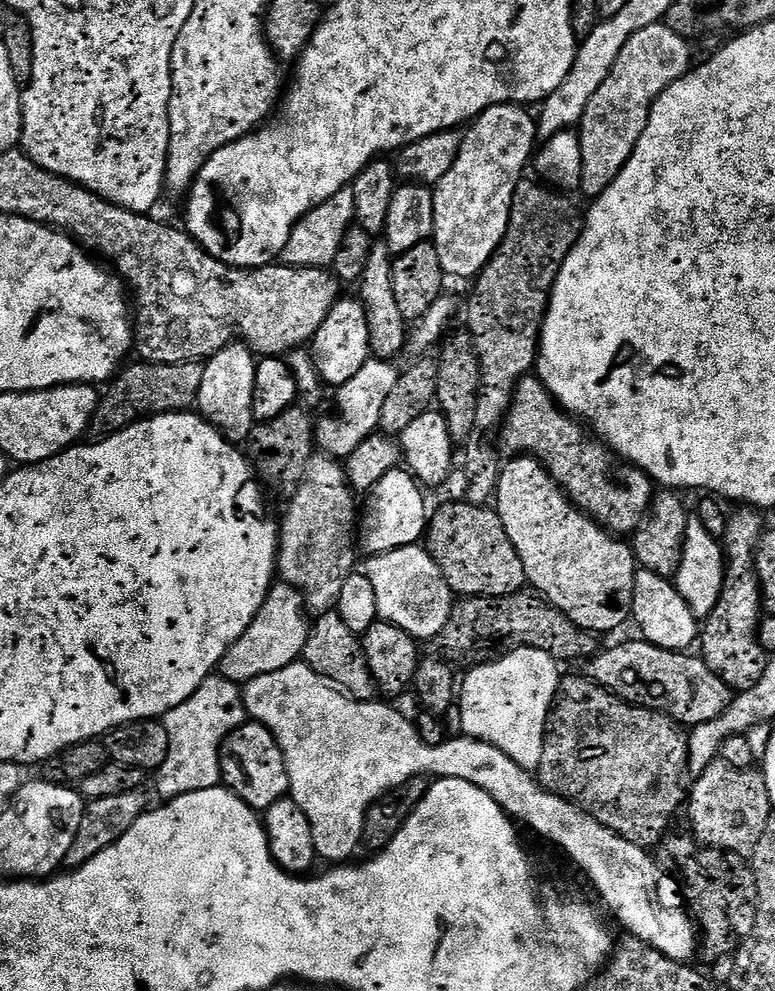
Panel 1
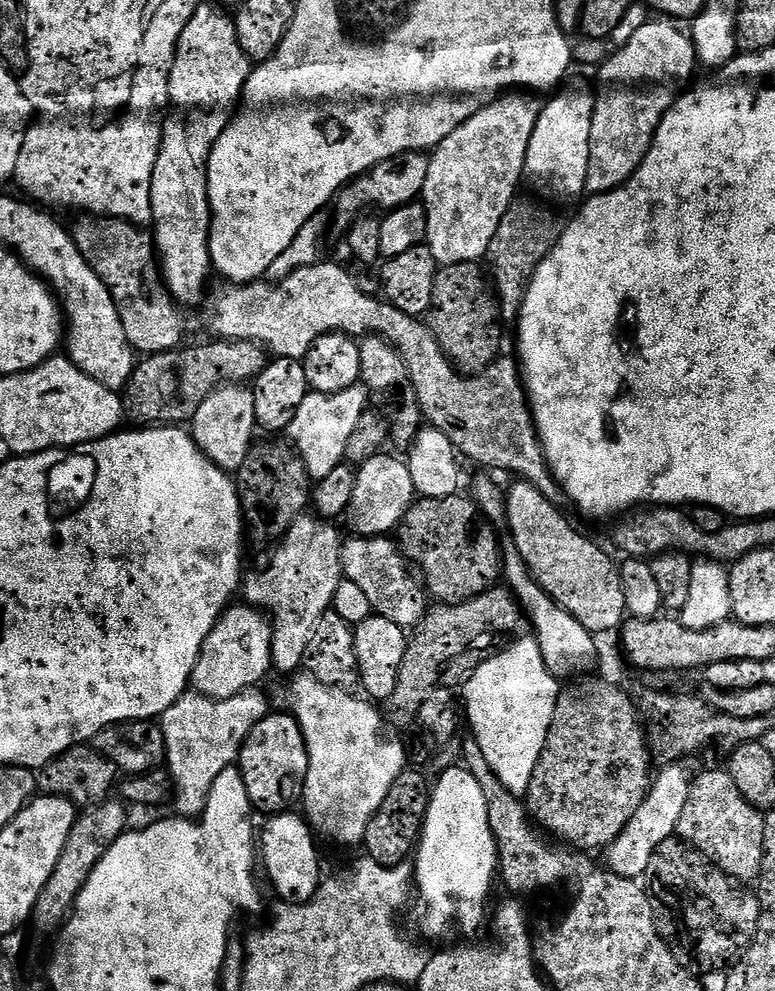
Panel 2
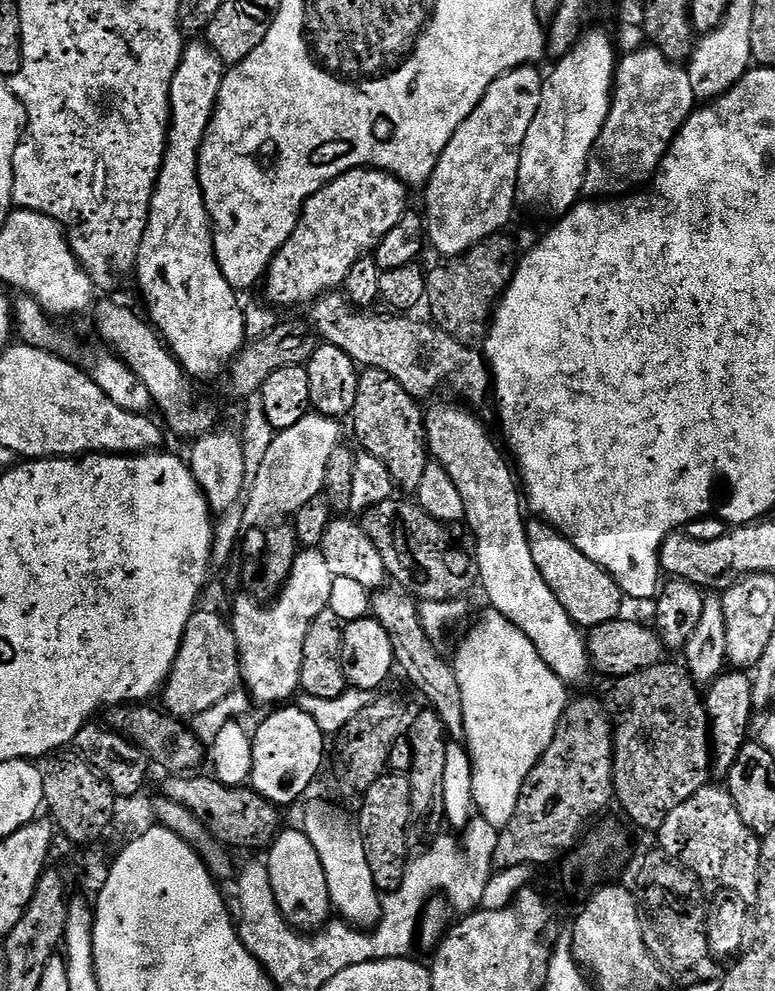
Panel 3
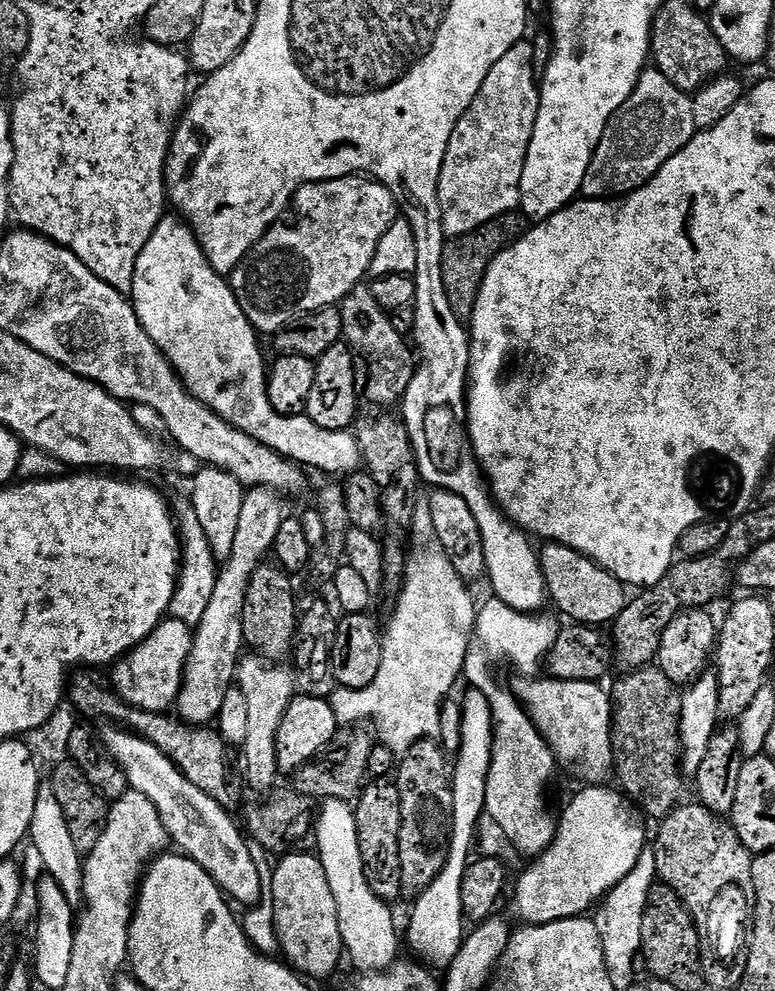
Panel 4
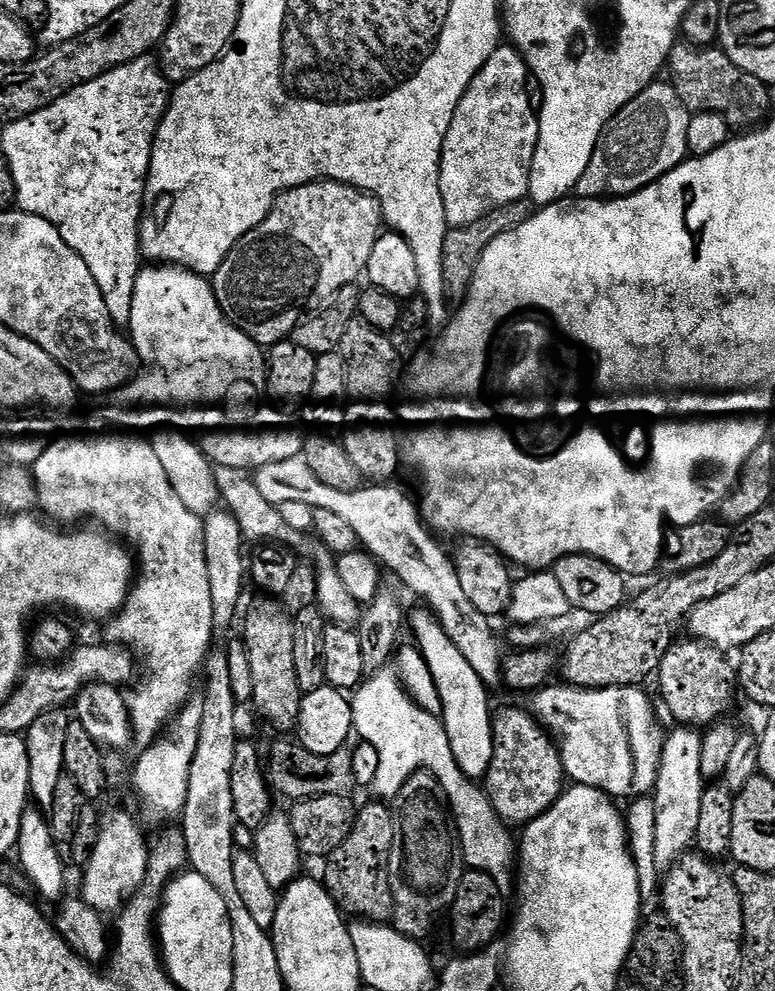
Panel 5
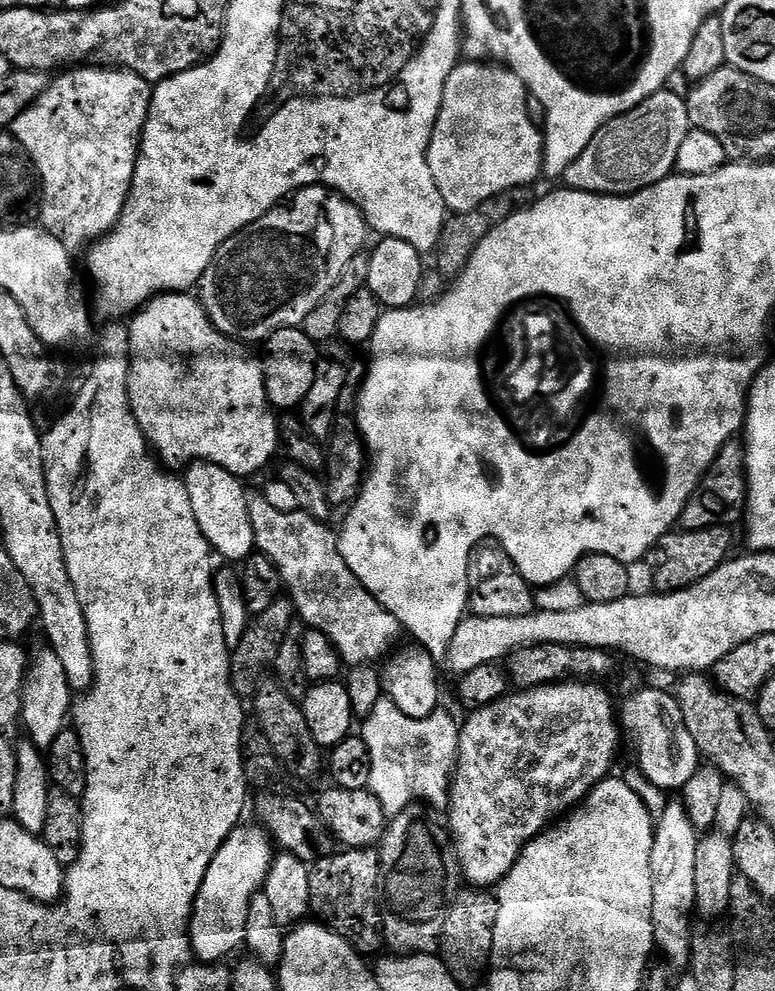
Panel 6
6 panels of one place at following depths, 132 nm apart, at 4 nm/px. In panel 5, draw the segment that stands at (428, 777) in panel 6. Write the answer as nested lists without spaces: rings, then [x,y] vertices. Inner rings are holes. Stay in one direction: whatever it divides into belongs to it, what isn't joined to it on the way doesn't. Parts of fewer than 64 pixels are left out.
[[[393,667],[383,668],[365,679],[360,688],[352,696],[352,722],[355,733],[361,741],[374,746],[378,753],[378,778],[374,778],[371,791],[377,792],[380,798],[395,798],[402,790],[402,786],[416,772],[432,771],[442,779],[442,788],[446,792],[448,804],[451,806],[452,817],[459,834],[460,850],[463,854],[465,867],[475,872],[484,872],[494,879],[503,897],[515,893],[517,885],[516,869],[518,866],[518,844],[512,838],[511,829],[504,823],[493,808],[487,791],[480,787],[469,776],[456,774],[453,780],[448,778],[448,764],[450,768],[450,753],[448,751],[448,736],[444,733],[443,721],[436,715],[422,710],[409,696],[404,688],[399,673]]]

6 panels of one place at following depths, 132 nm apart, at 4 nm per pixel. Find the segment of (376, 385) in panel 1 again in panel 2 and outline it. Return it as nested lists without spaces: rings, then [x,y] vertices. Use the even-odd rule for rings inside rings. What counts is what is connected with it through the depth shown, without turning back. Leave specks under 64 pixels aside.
[[[363,383],[329,396],[309,391],[308,396],[302,398],[302,406],[298,406],[298,414],[294,414],[294,422],[290,422],[286,436],[304,460],[306,470],[313,481],[326,478],[326,474],[330,474],[334,466],[345,463],[346,446],[357,429],[358,422],[365,412],[369,411],[368,400],[370,401],[370,393]]]

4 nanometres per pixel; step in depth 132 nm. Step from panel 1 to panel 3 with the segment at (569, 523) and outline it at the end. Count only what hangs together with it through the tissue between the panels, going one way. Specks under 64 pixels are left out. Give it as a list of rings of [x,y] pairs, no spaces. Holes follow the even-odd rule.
[[[532,518],[526,524],[530,554],[534,554],[534,566],[546,578],[546,586],[554,590],[554,598],[562,602],[566,614],[581,629],[587,630],[602,622],[610,622],[621,615],[620,607],[626,604],[626,597],[614,578],[602,566],[590,562],[582,550],[578,550],[564,536],[557,533],[551,524],[540,518]]]

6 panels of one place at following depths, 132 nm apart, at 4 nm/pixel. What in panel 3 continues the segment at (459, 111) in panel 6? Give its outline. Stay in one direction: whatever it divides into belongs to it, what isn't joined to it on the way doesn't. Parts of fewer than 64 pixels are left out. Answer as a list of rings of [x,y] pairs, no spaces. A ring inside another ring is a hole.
[[[536,66],[515,68],[498,77],[486,90],[486,94],[478,102],[478,106],[458,126],[454,138],[442,150],[438,162],[434,166],[434,174],[429,178],[424,192],[424,208],[422,215],[426,225],[426,240],[441,252],[441,257],[451,258],[468,252],[478,242],[488,236],[505,231],[508,219],[512,216],[512,207],[517,207],[516,179],[522,154],[522,142],[526,142],[526,130],[530,130],[530,122],[534,122],[534,114],[538,114],[538,106],[542,98],[545,77],[540,76]]]

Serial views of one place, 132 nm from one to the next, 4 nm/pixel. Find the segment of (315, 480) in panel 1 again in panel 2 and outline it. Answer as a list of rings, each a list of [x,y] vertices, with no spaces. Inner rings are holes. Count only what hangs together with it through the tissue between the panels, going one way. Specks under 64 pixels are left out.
[[[315,514],[301,516],[292,523],[284,539],[279,541],[268,569],[265,572],[249,571],[243,577],[243,599],[249,605],[263,610],[271,619],[272,667],[277,673],[296,674],[304,668],[306,650],[322,618],[332,608],[344,576],[344,540],[336,527],[335,523]]]

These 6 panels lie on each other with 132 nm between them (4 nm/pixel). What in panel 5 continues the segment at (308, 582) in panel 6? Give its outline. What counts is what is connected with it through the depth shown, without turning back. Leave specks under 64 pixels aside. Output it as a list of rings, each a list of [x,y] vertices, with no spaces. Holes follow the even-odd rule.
[[[217,464],[214,466],[214,470],[215,484],[219,488],[221,499],[227,511],[232,513],[235,521],[238,522],[240,531],[244,533],[245,541],[254,544],[263,542],[285,544],[301,555],[303,553],[310,554],[317,548],[312,556],[314,560],[312,566],[316,570],[316,581],[318,582],[316,604],[321,615],[329,623],[345,626],[357,625],[362,615],[362,606],[353,598],[353,595],[342,582],[333,553],[323,546],[317,546],[311,535],[290,529],[290,526],[283,521],[279,507],[266,501],[266,498],[259,493],[256,482],[245,469]]]

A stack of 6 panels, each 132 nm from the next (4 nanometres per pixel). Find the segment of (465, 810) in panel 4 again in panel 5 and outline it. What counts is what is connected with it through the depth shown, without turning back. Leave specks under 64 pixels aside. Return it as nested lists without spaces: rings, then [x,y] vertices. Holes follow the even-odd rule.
[[[431,611],[411,613],[410,626],[416,630],[416,638],[420,655],[424,657],[426,666],[430,666],[430,674],[434,678],[436,696],[444,707],[442,721],[444,733],[448,736],[448,751],[461,773],[475,782],[480,782],[492,771],[494,758],[494,738],[492,737],[492,721],[494,708],[488,705],[489,689],[474,674],[474,666],[462,658],[462,650],[446,638],[439,621]]]

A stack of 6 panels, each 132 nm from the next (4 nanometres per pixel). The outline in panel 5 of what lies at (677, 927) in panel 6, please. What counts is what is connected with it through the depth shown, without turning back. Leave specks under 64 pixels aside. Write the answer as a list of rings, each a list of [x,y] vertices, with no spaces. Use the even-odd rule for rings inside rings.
[[[676,726],[673,729],[673,732],[667,733],[664,742],[660,773],[650,800],[656,811],[654,858],[660,870],[671,868],[693,847],[698,817],[702,814],[702,794],[706,787],[702,774],[703,735],[692,726]]]

